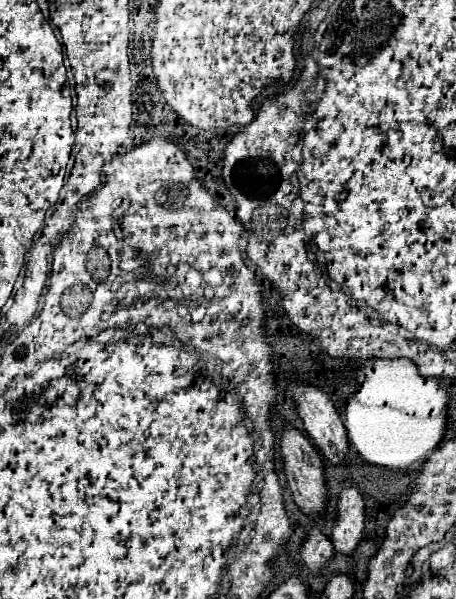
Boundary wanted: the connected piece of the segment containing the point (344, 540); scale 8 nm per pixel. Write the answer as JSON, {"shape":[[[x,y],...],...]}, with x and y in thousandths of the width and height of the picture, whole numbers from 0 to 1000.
{"shape":[[[757,813],[743,830],[743,860],[730,876],[735,920],[765,930],[779,927],[787,903],[796,900],[800,880],[800,836],[779,813]]]}

